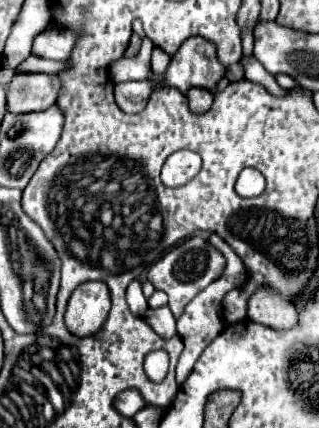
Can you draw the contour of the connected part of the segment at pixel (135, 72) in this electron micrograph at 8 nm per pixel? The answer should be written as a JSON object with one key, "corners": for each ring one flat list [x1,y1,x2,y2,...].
{"corners":[[145,38,137,56,113,62,108,70,111,81,116,84,131,80,147,80,151,70,151,50,153,50,153,44,149,44,149,40]]}

